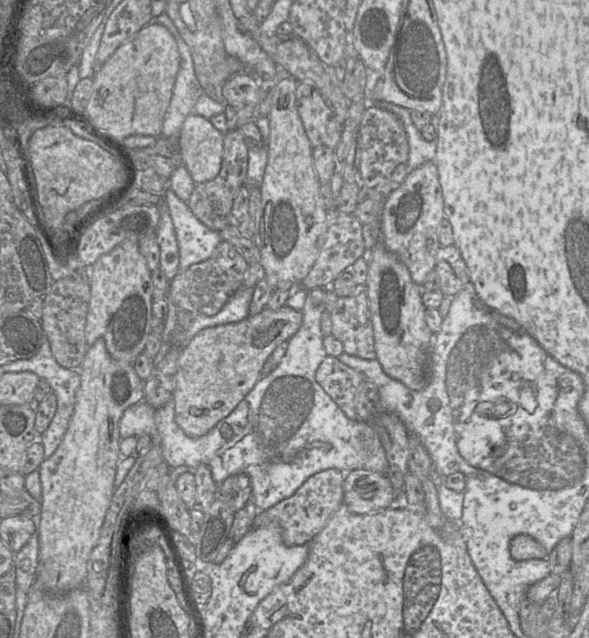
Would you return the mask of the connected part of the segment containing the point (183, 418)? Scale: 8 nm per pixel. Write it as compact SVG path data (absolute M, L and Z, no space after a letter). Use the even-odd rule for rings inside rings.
M284 305L277 310L264 308L239 322L198 332L181 349L177 363L172 399L179 427L191 437L200 437L227 417L259 380L262 366L273 350L289 340L302 322L302 311Z

